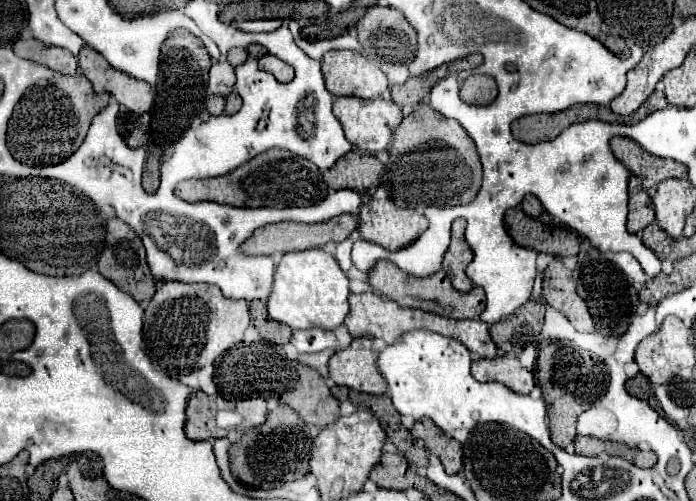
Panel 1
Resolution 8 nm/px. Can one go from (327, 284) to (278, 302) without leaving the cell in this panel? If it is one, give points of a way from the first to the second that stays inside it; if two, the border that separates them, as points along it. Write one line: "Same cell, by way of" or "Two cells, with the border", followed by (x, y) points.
Same cell, by way of (313, 289)

